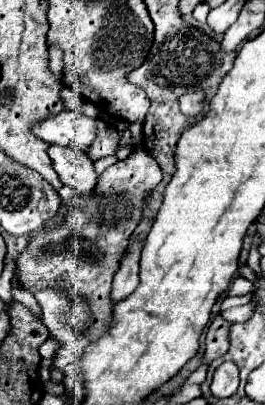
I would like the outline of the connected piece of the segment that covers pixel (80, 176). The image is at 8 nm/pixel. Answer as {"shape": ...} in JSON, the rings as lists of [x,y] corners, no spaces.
{"shape":[[[51,146],[49,156],[53,158],[53,168],[57,170],[63,184],[71,186],[83,198],[91,198],[97,186],[97,172],[93,170],[93,162],[85,154],[73,148]]]}

